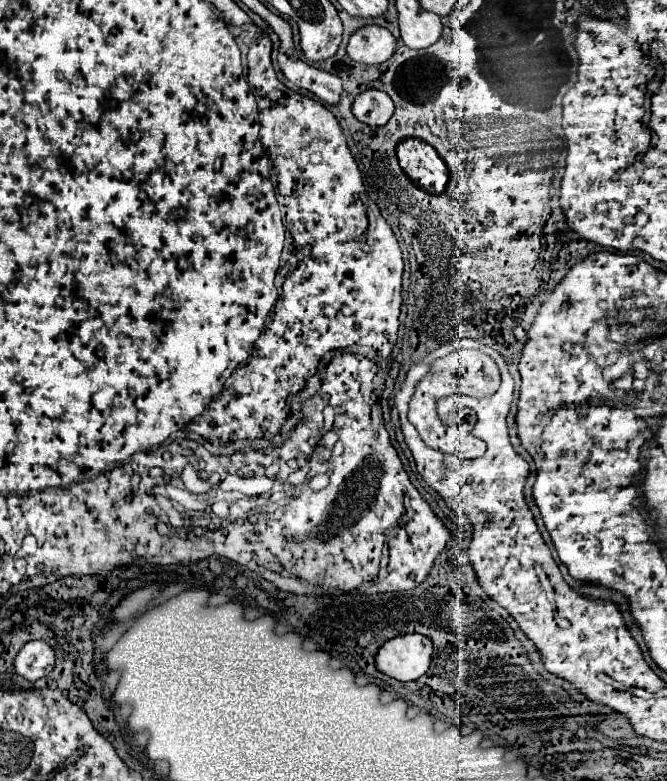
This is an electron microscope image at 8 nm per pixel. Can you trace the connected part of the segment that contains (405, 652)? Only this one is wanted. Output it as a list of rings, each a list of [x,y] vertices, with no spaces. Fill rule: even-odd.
[[[400,635],[386,641],[376,653],[376,665],[398,681],[416,681],[432,663],[434,645],[426,635]]]

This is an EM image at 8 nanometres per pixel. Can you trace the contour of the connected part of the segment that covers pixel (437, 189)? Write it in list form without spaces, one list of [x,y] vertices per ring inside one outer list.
[[[406,139],[396,147],[400,167],[408,179],[430,195],[440,195],[448,185],[448,167],[436,149],[420,139]]]

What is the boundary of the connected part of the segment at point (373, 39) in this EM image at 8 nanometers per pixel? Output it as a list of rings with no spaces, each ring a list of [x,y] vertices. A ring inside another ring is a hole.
[[[364,25],[356,29],[346,45],[348,57],[366,65],[380,65],[394,51],[396,51],[396,39],[386,27],[380,25]]]

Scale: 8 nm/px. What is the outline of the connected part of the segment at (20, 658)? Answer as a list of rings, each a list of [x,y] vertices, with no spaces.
[[[28,641],[14,659],[16,675],[26,681],[36,681],[48,675],[54,667],[54,651],[44,641]]]

